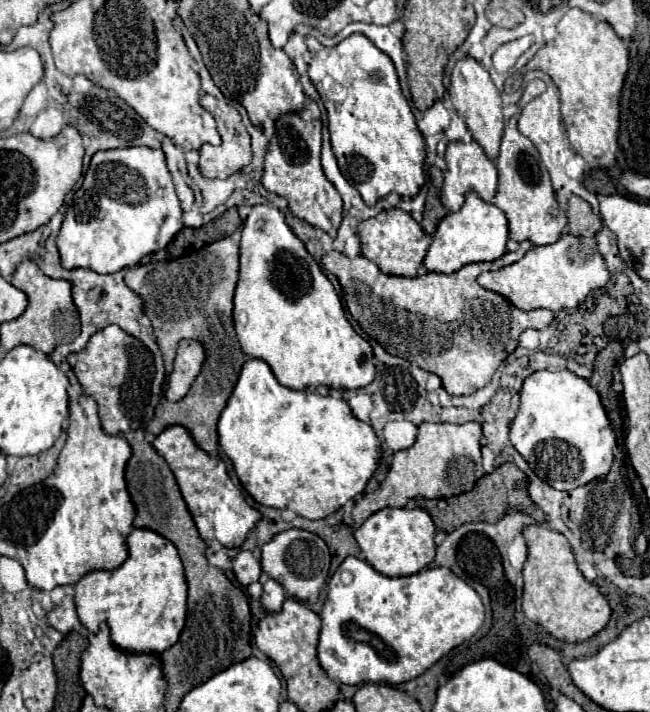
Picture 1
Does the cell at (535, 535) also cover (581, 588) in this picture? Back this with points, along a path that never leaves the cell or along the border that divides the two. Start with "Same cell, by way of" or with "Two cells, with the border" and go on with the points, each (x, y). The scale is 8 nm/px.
Same cell, by way of (549, 565)

